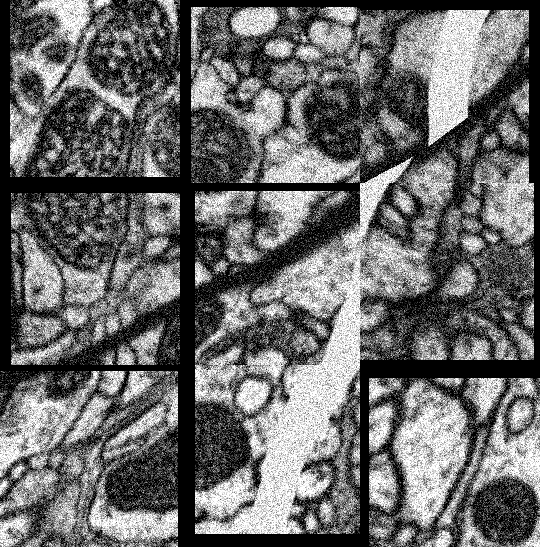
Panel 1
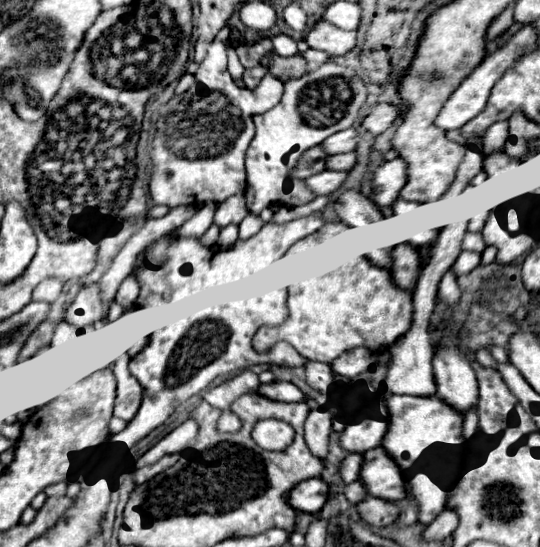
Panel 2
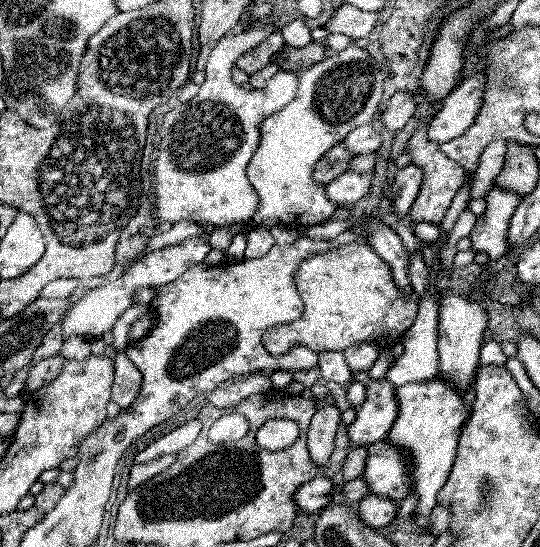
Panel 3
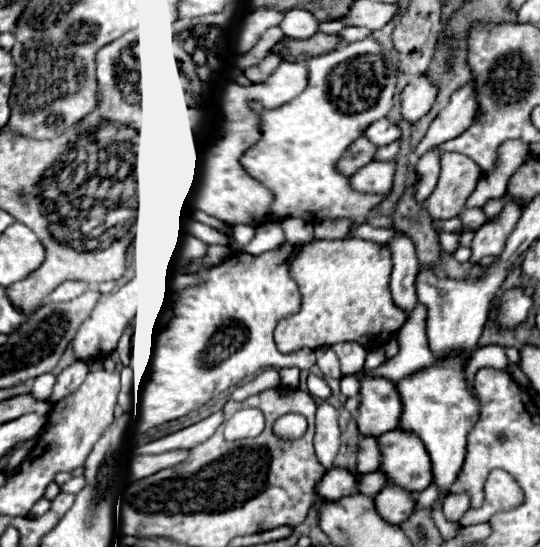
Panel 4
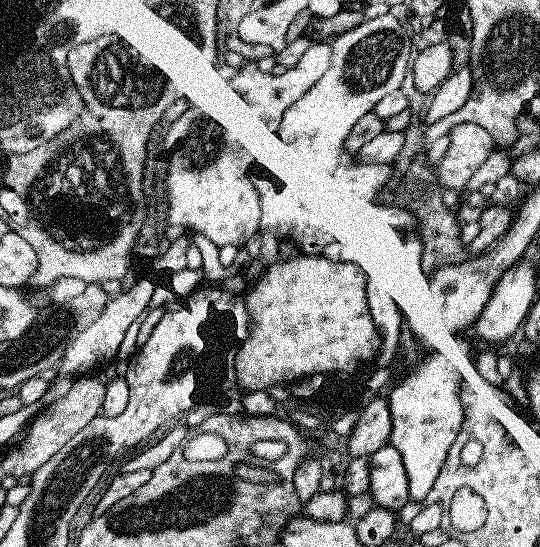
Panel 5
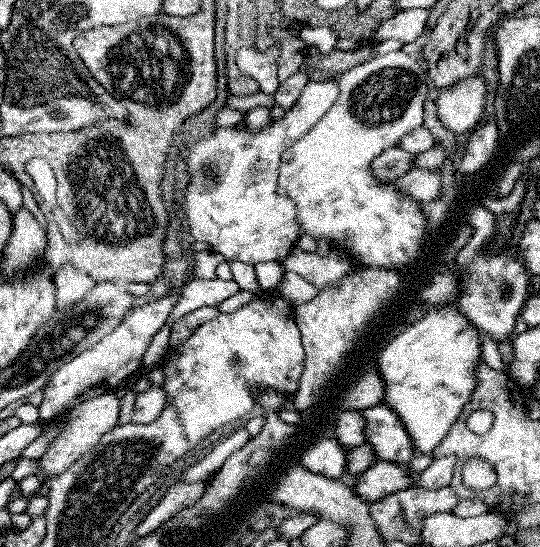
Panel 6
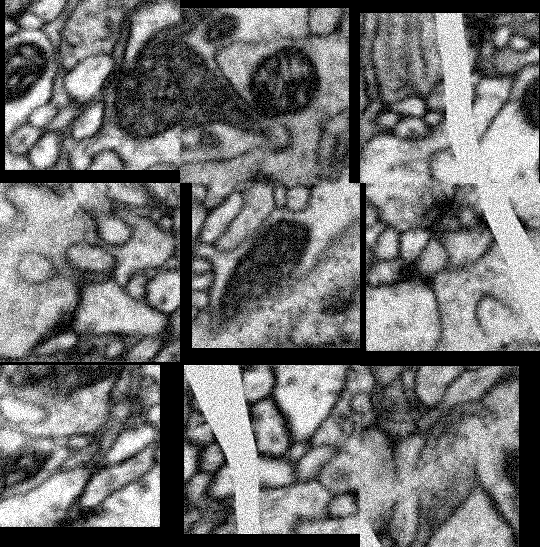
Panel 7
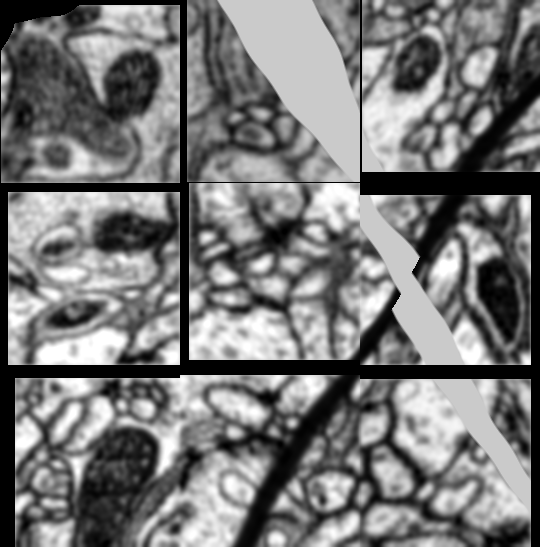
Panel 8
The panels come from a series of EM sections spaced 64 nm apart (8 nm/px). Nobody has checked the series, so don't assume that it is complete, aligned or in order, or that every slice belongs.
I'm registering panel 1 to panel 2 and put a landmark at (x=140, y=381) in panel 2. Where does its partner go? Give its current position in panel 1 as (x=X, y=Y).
(x=137, y=355)

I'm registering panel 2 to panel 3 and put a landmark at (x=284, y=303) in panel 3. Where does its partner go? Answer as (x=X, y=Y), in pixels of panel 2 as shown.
(x=272, y=308)

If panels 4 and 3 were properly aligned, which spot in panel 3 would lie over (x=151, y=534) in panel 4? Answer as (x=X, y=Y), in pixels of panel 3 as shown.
(x=153, y=540)

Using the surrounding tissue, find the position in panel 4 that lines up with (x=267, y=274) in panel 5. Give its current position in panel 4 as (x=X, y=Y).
(x=301, y=253)

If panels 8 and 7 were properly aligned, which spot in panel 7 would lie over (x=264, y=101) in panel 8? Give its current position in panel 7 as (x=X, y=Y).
(x=425, y=99)

